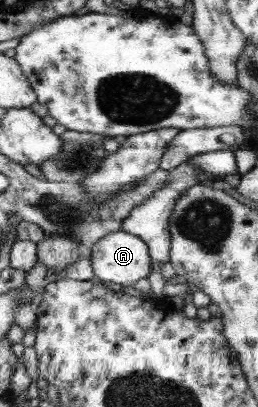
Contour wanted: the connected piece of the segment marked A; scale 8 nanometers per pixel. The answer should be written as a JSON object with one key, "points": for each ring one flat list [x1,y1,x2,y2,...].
{"points":[[119,230,107,233,93,245,90,261,96,278,121,286,133,286,135,282,150,275,152,257,144,239,137,238,137,235,129,234,128,231]]}

